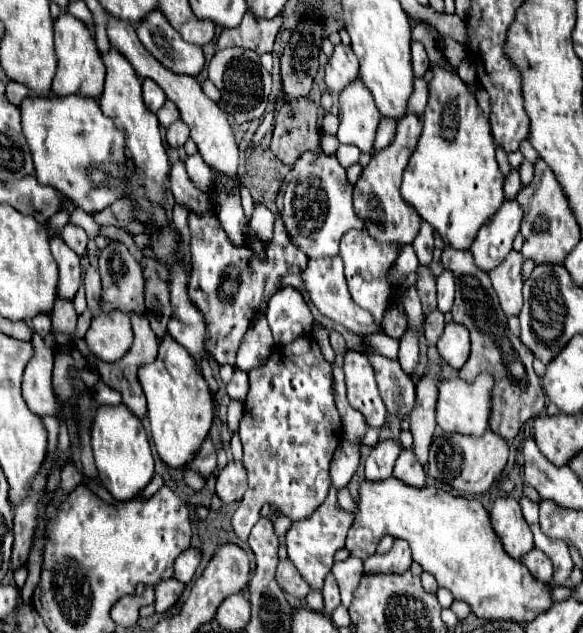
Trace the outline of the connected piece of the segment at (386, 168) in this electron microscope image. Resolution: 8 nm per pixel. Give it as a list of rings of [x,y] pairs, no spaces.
[[[405,115],[403,121],[399,121],[399,125],[397,125],[397,133],[395,133],[395,139],[391,141],[391,145],[373,153],[371,163],[363,169],[361,177],[355,183],[355,191],[353,191],[355,213],[365,221],[365,227],[371,233],[371,237],[375,237],[381,243],[405,245],[405,243],[411,243],[415,239],[415,235],[419,233],[421,217],[415,213],[415,209],[411,209],[411,205],[407,205],[407,201],[403,201],[403,197],[399,193],[403,169],[407,167],[411,153],[415,151],[419,135],[421,135],[419,117]]]

